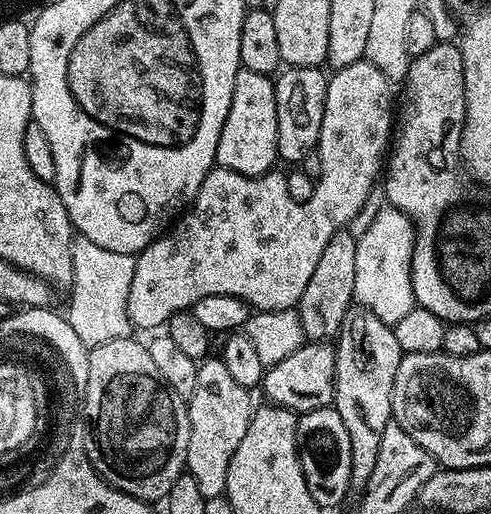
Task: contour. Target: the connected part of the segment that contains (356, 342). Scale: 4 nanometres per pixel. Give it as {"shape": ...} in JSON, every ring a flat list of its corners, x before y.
{"shape":[[354,304,348,309,346,316,342,316,340,332,334,345,336,363,332,401,350,436,352,490,363,492,370,472,374,472,374,464,378,461,382,432,386,432,386,424,392,421,394,376,398,376,402,351,395,329,378,320,378,316,370,312,370,308,359,304]]}

